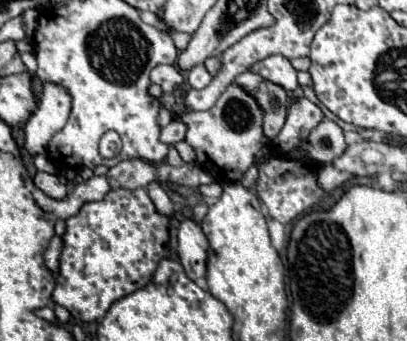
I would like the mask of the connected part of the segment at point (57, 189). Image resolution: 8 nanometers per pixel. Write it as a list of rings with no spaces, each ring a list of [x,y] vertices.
[[[37,172],[35,178],[33,178],[33,182],[35,182],[35,186],[37,186],[39,190],[43,190],[43,192],[45,192],[47,196],[51,196],[51,198],[61,200],[61,198],[67,196],[67,186],[65,186],[65,182],[61,182],[61,178],[55,176],[55,174]]]

